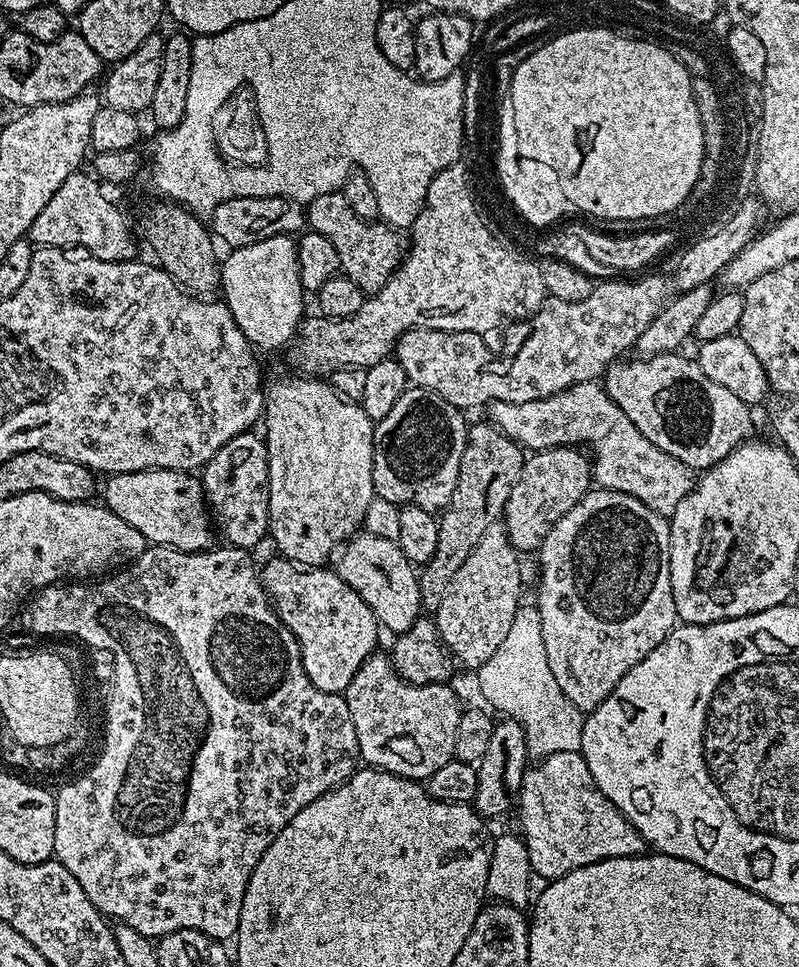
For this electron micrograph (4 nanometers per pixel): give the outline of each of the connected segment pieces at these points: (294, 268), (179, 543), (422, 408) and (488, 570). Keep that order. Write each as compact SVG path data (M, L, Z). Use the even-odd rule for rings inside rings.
M275 236L274 238L266 238L262 242L254 242L250 246L242 246L241 248L233 248L227 254L228 257L223 257L222 267L220 270L220 288L224 296L222 295L223 303L228 305L230 314L234 318L234 322L238 322L238 330L242 330L242 334L247 340L254 346L260 346L265 344L268 348L280 348L283 346L291 345L302 321L305 319L306 311L304 312L304 299L306 299L306 293L302 282L300 281L300 267L296 261L296 246L297 241L292 236Z
M150 468L147 472L117 472L105 480L108 481L102 484L103 503L111 512L118 514L122 522L130 522L130 526L134 526L134 530L138 530L138 534L142 534L149 545L165 544L168 548L177 548L183 552L203 552L213 547L210 509L199 475L173 468Z
M409 386L394 402L386 418L375 421L372 434L372 491L379 499L397 506L413 504L436 514L447 508L458 482L462 450L468 441L469 425L464 424L465 413L446 402L438 394L425 388Z
M497 522L482 534L478 546L462 562L442 606L434 609L436 629L440 640L453 661L464 668L477 670L489 661L513 625L514 614L522 605L520 598L520 560L516 547L510 542L503 523Z

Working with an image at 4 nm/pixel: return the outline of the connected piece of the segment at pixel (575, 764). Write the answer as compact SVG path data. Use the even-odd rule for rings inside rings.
M579 751L550 754L544 760L535 761L524 774L518 797L518 812L519 808L519 831L530 854L530 866L533 873L537 877L544 876L545 881L556 880L570 870L578 870L594 862L623 856L639 856L646 848L642 834L638 834L634 825L620 813L618 806L614 806L614 802L610 802L610 798L606 798L606 794L598 790L590 774L590 766L586 766Z

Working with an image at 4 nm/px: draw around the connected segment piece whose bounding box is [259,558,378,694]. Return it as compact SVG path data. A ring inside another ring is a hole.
M283 558L275 559L259 569L260 583L280 621L298 642L308 681L323 692L344 693L362 662L377 651L375 614L331 567L301 566Z

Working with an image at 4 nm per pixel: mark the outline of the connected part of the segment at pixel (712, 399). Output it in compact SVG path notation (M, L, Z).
M663 352L636 360L621 359L609 366L602 383L622 414L626 414L658 450L674 454L687 468L707 470L753 435L753 409L744 404L742 398L730 394L726 386L710 382L700 363L684 355Z

